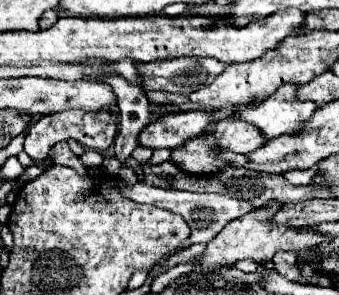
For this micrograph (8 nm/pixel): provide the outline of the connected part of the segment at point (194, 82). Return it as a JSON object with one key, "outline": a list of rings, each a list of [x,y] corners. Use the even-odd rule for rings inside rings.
{"outline":[[[175,57],[137,63],[137,71],[145,81],[145,91],[169,93],[193,93],[195,89],[207,87],[225,67],[225,63],[211,57]]]}

